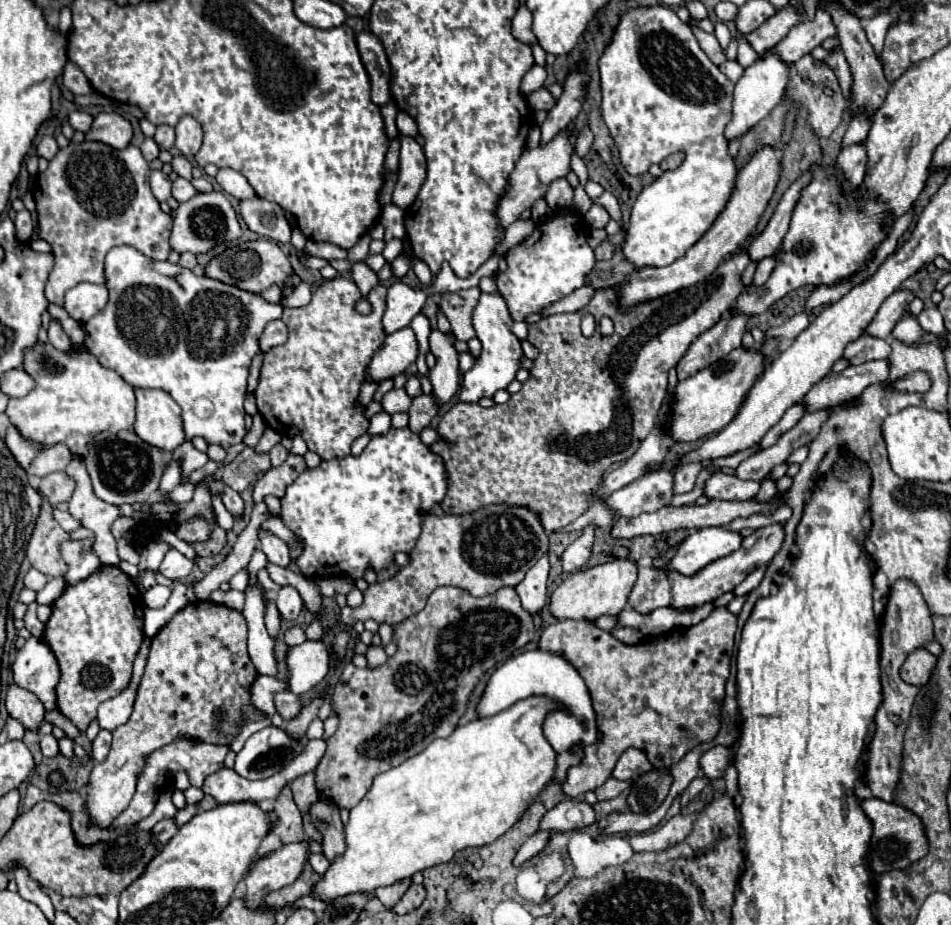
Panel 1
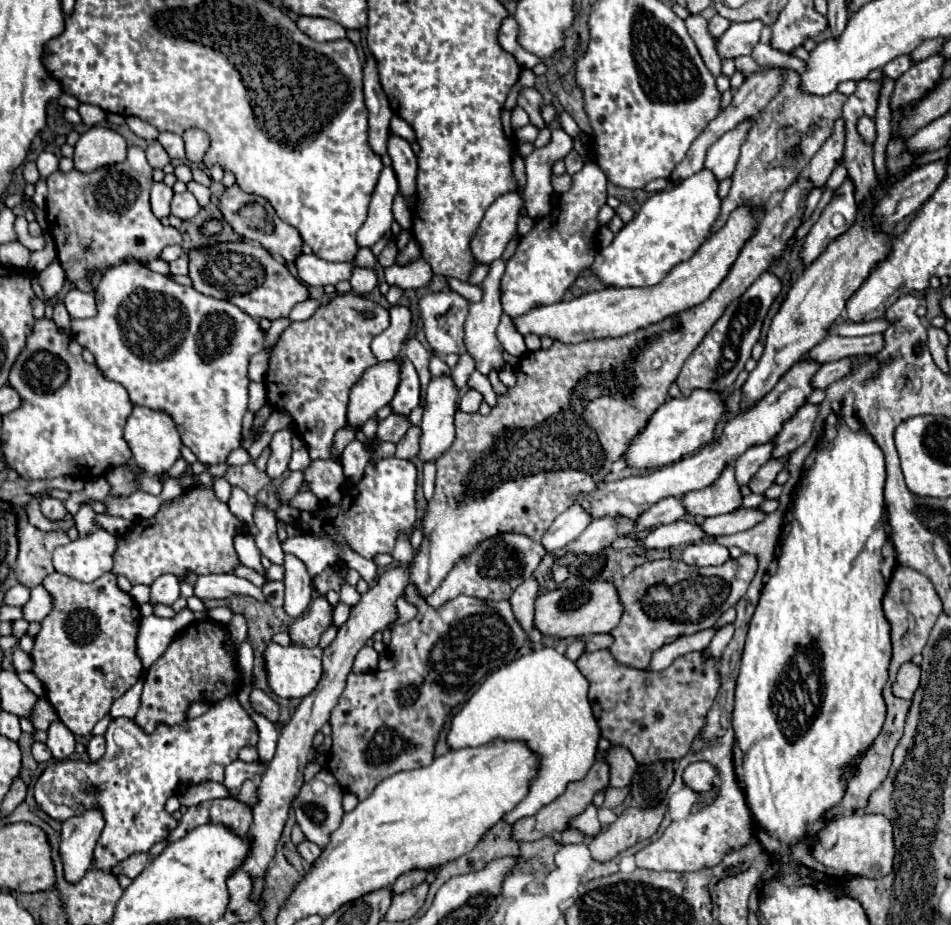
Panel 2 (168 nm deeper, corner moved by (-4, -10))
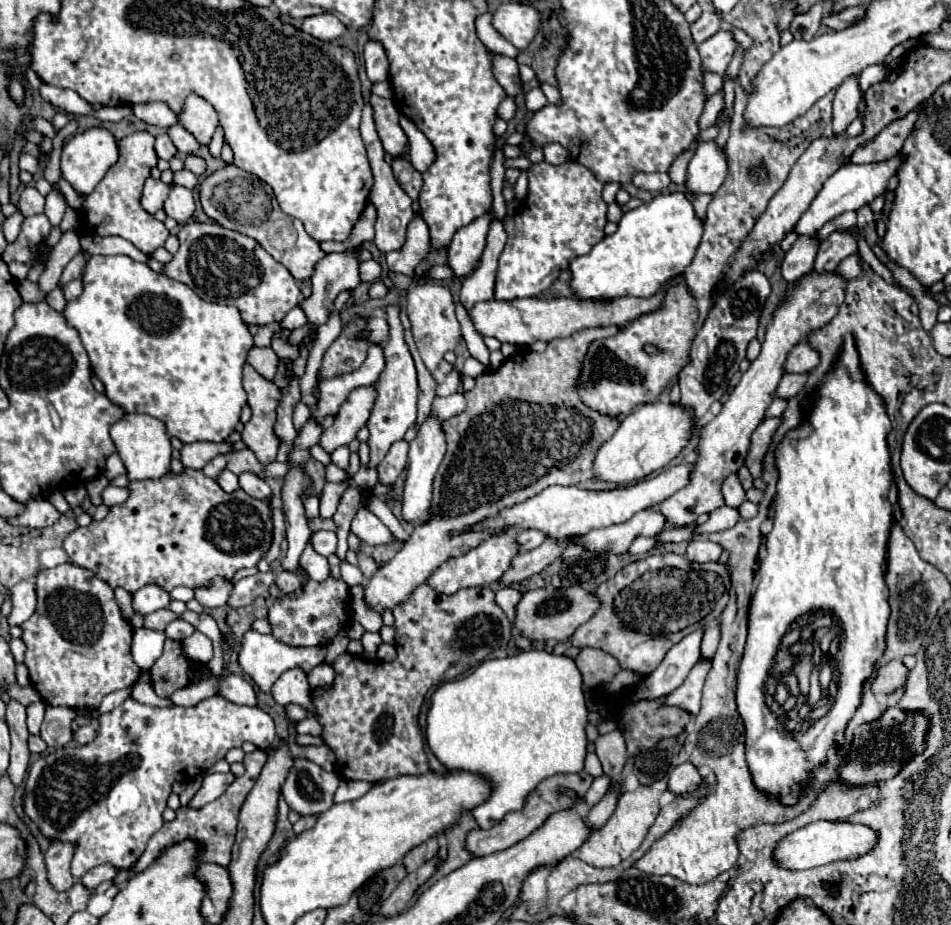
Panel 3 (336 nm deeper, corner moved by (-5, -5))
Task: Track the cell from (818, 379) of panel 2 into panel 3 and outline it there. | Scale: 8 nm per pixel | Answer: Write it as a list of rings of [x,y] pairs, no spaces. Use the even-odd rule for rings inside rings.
[[[785,373],[779,387],[777,387],[777,397],[793,397],[797,395],[807,381],[807,373]]]

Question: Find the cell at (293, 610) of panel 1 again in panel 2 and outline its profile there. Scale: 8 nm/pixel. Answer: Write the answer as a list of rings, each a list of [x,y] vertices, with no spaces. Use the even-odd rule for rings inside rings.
[[[292,554],[284,556],[284,584],[286,584],[284,610],[292,618],[298,618],[308,610],[314,588],[312,588],[312,576],[308,574],[304,562]]]

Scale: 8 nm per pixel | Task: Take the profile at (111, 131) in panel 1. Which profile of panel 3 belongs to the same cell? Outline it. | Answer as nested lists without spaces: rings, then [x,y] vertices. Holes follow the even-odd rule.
[[[91,127],[83,133],[73,135],[65,147],[63,147],[63,155],[61,155],[61,171],[65,175],[65,179],[75,187],[75,191],[93,191],[93,187],[103,179],[105,171],[119,159],[119,147],[117,147],[117,139],[115,135],[105,129],[105,127]]]

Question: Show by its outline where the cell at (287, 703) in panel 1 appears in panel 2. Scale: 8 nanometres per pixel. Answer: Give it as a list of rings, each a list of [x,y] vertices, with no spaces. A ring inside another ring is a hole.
[[[254,688],[252,692],[250,692],[250,706],[254,708],[254,712],[258,712],[258,714],[262,714],[262,716],[266,716],[270,722],[276,722],[278,720],[278,704],[266,694],[266,692],[262,692],[262,690],[258,690],[258,688]]]

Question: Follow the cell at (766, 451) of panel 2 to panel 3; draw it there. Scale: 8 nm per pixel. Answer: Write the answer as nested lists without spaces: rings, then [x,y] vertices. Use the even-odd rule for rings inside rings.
[[[737,473],[729,475],[723,483],[723,497],[725,497],[725,505],[729,507],[739,507],[747,497],[745,497],[745,489],[737,477]]]

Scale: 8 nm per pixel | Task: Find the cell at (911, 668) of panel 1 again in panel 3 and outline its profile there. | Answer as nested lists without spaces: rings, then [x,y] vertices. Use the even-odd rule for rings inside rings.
[[[895,659],[891,663],[887,663],[885,667],[879,669],[875,681],[873,681],[873,693],[893,693],[895,689],[903,687],[907,683],[907,675],[909,669],[903,665],[903,661]]]

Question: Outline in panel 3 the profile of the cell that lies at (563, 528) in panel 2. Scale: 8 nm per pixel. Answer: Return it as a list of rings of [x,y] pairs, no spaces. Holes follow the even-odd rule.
[[[527,529],[527,531],[517,535],[517,543],[521,543],[521,553],[539,547],[545,539],[547,539],[547,535],[543,531],[537,531],[537,529]]]

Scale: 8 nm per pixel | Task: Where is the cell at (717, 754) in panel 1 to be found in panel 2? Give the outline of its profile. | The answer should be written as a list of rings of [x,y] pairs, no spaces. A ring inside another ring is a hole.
[[[694,762],[682,774],[684,784],[694,792],[708,792],[714,784],[714,778],[716,778],[716,770],[708,762]]]

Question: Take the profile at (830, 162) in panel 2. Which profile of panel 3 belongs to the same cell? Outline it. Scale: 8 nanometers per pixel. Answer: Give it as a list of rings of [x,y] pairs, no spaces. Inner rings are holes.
[[[857,77],[845,79],[841,87],[837,87],[833,99],[833,135],[843,135],[849,123],[857,117],[857,105],[861,99]]]

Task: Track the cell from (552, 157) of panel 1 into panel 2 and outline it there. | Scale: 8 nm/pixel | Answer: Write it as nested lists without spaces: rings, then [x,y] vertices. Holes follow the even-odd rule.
[[[520,192],[500,196],[484,214],[476,234],[470,240],[470,250],[476,264],[490,264],[498,260],[516,234],[516,220],[524,208]]]

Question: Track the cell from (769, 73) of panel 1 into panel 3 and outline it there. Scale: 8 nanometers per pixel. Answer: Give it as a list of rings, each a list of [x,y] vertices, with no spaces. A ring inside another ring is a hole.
[[[711,139],[711,141],[705,141],[697,147],[697,151],[689,163],[689,169],[687,169],[687,183],[685,185],[695,195],[715,193],[723,185],[727,171],[729,171],[727,155]]]

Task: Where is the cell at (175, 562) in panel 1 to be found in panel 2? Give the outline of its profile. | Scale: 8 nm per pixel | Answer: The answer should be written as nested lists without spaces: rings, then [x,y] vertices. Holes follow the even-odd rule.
[[[164,574],[150,584],[150,604],[172,606],[180,596],[180,580],[174,574]]]

